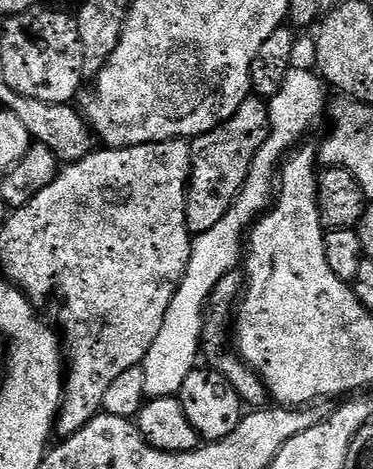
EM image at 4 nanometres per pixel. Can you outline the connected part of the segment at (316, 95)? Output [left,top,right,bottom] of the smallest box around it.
[142,68,328,398]

